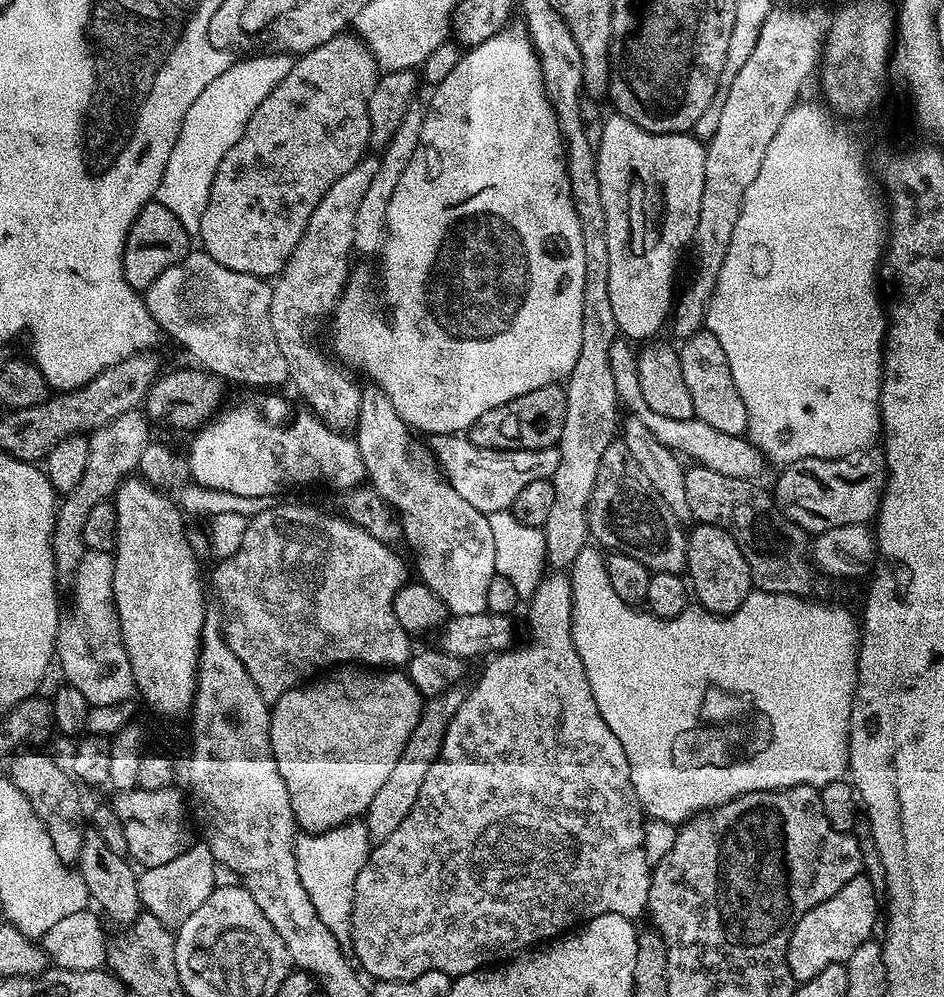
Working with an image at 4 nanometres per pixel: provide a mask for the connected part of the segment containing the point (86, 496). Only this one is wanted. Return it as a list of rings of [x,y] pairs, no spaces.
[[[143,411],[127,412],[114,422],[96,429],[87,437],[88,457],[86,470],[82,470],[82,479],[78,486],[70,490],[59,501],[56,518],[52,522],[52,553],[56,563],[56,574],[60,578],[75,576],[82,558],[86,555],[82,529],[86,527],[86,518],[94,506],[105,503],[115,497],[117,488],[122,481],[129,479],[139,469],[142,462],[142,450],[150,443],[148,436],[150,421]]]

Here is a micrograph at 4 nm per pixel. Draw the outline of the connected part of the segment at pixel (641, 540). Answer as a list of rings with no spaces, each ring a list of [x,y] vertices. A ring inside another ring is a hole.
[[[623,442],[606,446],[606,454],[602,454],[598,478],[594,482],[588,503],[588,530],[591,539],[601,549],[638,558],[638,562],[645,564],[651,573],[680,574],[685,571],[688,563],[688,541],[685,529],[679,527],[683,528],[664,507],[650,478],[646,478],[642,466],[638,466]]]

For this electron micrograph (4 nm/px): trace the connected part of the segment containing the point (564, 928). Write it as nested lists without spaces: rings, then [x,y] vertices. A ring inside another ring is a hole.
[[[560,572],[553,576],[545,575],[535,592],[531,593],[530,600],[528,648],[513,646],[487,661],[489,664],[485,666],[484,673],[477,678],[472,689],[467,689],[462,706],[458,706],[450,718],[450,726],[446,726],[446,736],[442,738],[440,757],[426,773],[422,790],[418,790],[418,799],[414,801],[410,814],[406,814],[390,838],[369,851],[368,860],[354,882],[350,943],[356,951],[355,963],[365,973],[368,971],[373,981],[413,980],[430,970],[438,970],[453,978],[465,976],[467,972],[478,972],[531,950],[602,914],[622,914],[631,921],[635,921],[636,916],[645,915],[652,881],[650,860],[648,864],[648,852],[644,849],[646,813],[630,778],[626,752],[610,726],[606,726],[594,702],[594,694],[586,678],[586,666],[582,666],[582,658],[578,658],[578,650],[574,646],[571,579]]]

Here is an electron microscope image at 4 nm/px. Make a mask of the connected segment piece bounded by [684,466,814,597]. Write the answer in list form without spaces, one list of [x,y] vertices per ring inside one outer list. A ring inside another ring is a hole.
[[[692,466],[684,473],[686,478],[686,502],[692,511],[692,520],[718,526],[738,542],[738,550],[742,550],[742,558],[746,558],[746,566],[750,566],[750,578],[753,589],[774,594],[790,594],[807,597],[812,588],[812,572],[814,565],[810,559],[810,536],[803,532],[794,522],[790,522],[776,507],[775,499],[768,496],[752,480],[730,478],[701,466]]]

